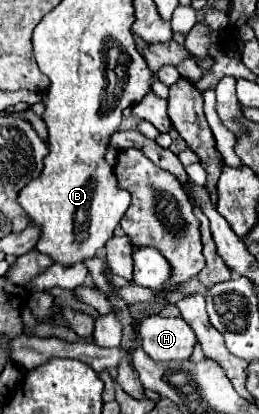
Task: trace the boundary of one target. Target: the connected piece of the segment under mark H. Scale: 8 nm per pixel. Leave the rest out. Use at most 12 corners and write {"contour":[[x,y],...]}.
{"contour":[[146,316],[138,332],[158,362],[186,360],[198,342],[184,318]]}

